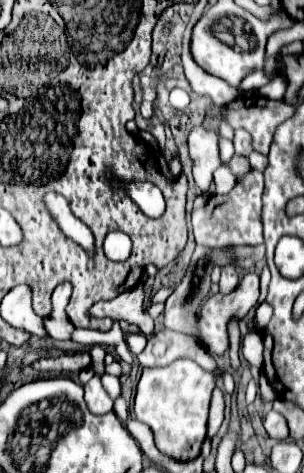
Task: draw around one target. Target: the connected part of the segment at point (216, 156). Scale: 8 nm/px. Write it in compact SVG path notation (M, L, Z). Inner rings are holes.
M196 126L188 136L190 158L194 162L192 174L196 184L206 190L212 184L214 170L222 164L220 150L218 150L218 136L216 132L208 132L202 126Z

